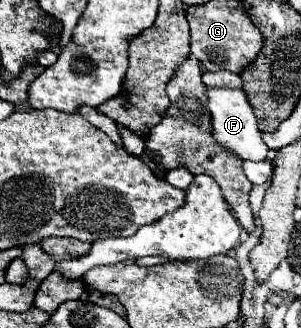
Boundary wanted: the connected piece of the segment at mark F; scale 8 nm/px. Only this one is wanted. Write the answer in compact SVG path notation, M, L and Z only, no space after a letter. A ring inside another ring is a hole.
M207 87L207 109L211 113L211 127L215 141L227 149L227 153L239 157L239 159L251 159L251 161L263 161L267 157L269 147L261 139L261 131L257 127L253 109L241 89L219 89L219 87Z

